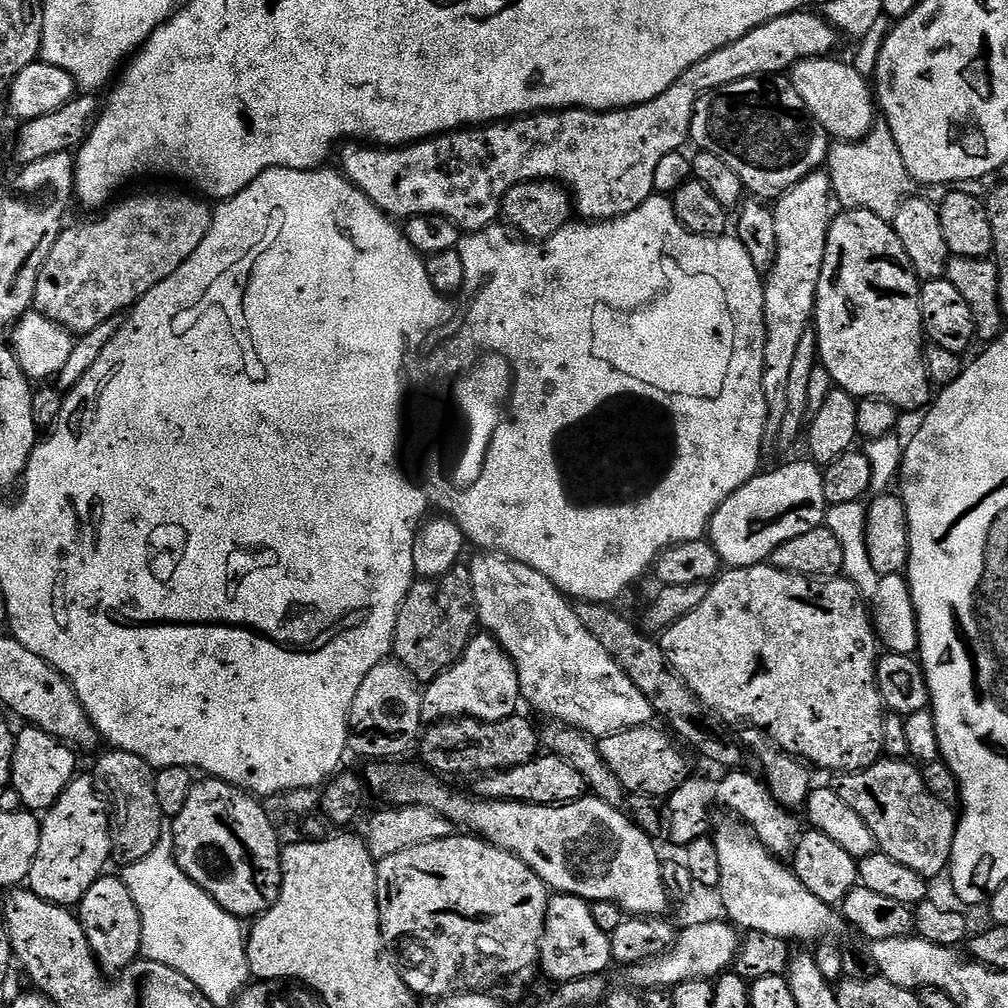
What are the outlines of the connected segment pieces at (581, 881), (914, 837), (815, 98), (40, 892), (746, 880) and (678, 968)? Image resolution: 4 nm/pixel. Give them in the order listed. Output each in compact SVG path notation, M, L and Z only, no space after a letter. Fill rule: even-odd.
M372 762L367 765L366 784L380 796L385 796L387 803L392 806L417 804L426 806L442 818L446 818L453 826L462 827L469 833L475 834L481 840L498 846L526 862L538 878L547 884L553 893L565 896L581 896L583 900L598 903L614 903L624 914L632 918L660 918L670 905L670 897L664 883L660 866L661 857L656 857L657 845L651 836L645 834L634 823L632 817L621 811L620 808L602 802L594 795L587 795L584 799L573 804L523 804L513 800L481 800L471 795L463 796L452 788L447 788L445 781L439 775L433 774L423 766L416 768L391 768L388 762Z
M881 758L866 770L846 772L837 775L835 780L834 787L838 798L842 798L842 802L852 807L858 813L858 818L862 818L866 826L870 826L870 834L874 834L879 851L894 858L894 862L914 870L914 874L920 874L925 878L940 876L943 872L945 875L949 871L958 816L949 805L938 802L938 798L934 798L930 790L926 790L924 773L915 763Z
M819 56L798 62L790 69L790 79L794 90L798 90L798 94L806 102L810 114L814 114L814 118L828 131L833 141L861 140L878 120L878 104L874 99L874 88L869 77L862 75L851 63L843 64L836 59Z
M78 774L62 790L58 802L43 813L40 820L40 841L38 854L34 854L34 866L30 866L30 874L26 881L27 891L33 892L38 898L56 904L60 908L75 909L86 898L86 890L98 882L98 878L105 875L108 860L112 855L112 817L105 797L96 791L95 783L88 774Z
M727 819L714 828L714 839L718 846L718 867L722 869L718 895L724 903L723 915L745 933L774 934L789 942L820 942L831 937L828 935L842 924L837 909L814 898L814 894L810 894L810 890L806 890L806 886L798 882L791 867L784 865L783 868L780 865L783 863L739 819Z
M720 920L692 924L685 932L683 929L676 937L676 947L669 952L653 956L651 960L644 960L641 964L631 965L627 969L627 983L636 990L671 990L682 982L712 980L727 973L733 967L736 953L740 951L742 936L731 923Z

